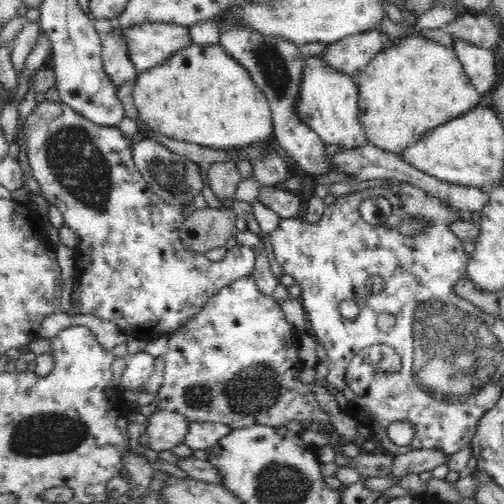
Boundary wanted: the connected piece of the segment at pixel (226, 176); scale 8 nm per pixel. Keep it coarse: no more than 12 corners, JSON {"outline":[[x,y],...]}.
{"outline":[[233,160],[210,164],[207,176],[221,203],[244,180]]}

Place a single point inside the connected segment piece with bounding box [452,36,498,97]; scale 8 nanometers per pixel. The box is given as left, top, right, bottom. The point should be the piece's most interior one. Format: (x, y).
(479, 63)

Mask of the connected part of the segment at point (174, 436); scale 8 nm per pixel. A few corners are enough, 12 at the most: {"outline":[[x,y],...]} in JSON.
{"outline":[[158,409],[147,417],[148,446],[157,453],[182,444],[190,421]]}

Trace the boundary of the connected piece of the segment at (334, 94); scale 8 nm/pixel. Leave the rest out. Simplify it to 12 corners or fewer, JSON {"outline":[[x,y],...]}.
{"outline":[[305,58],[299,118],[324,143],[357,149],[355,78]]}

